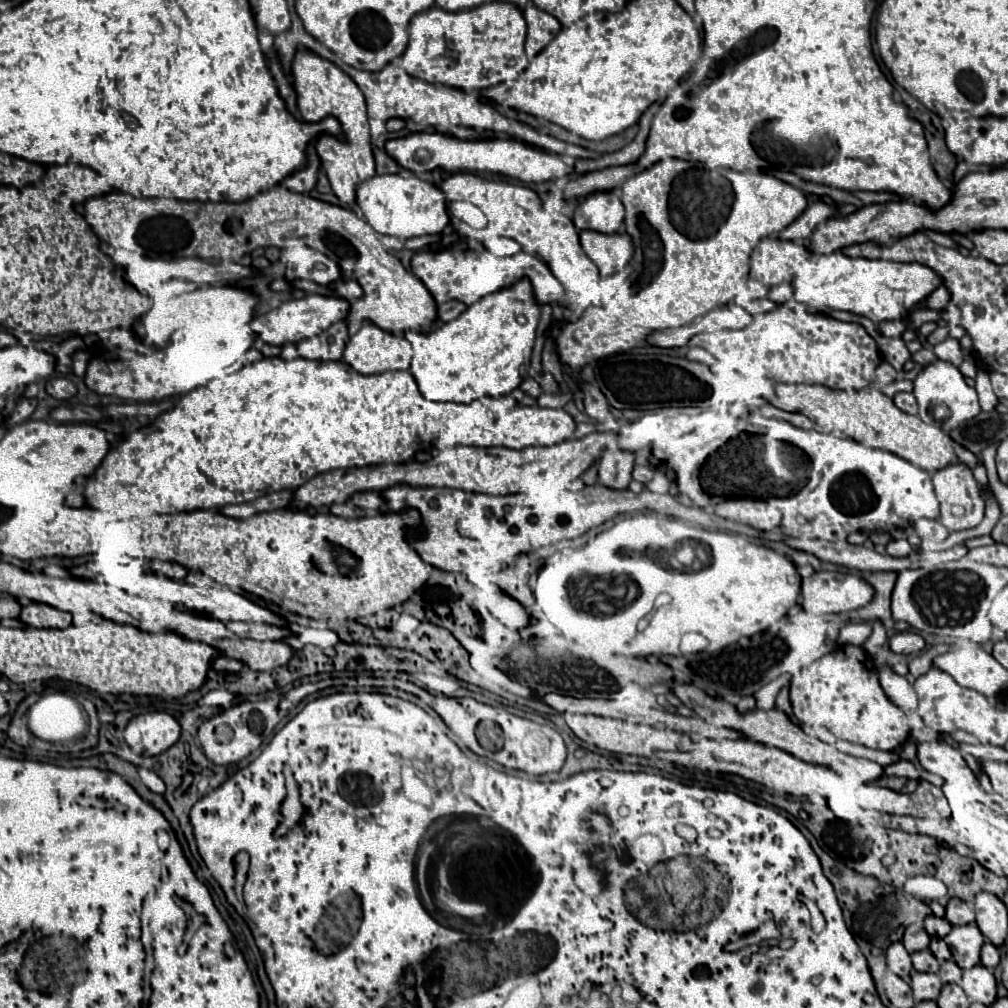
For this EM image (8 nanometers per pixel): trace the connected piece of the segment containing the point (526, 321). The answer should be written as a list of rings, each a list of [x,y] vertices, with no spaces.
[[[524,278],[512,288],[494,292],[478,300],[476,304],[468,306],[462,316],[458,316],[452,322],[438,324],[426,332],[414,332],[414,330],[404,330],[404,332],[390,332],[404,336],[410,342],[412,348],[412,360],[408,370],[388,370],[388,372],[408,372],[414,376],[420,394],[426,400],[432,402],[458,402],[458,404],[470,404],[472,400],[480,396],[508,396],[512,390],[520,386],[520,382],[528,376],[528,366],[530,366],[530,356],[536,340],[536,328],[540,320],[540,306],[534,300],[532,286]]]

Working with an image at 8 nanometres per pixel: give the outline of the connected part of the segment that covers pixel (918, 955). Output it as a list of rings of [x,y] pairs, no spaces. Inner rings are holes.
[[[922,950],[912,954],[912,964],[918,972],[938,972],[938,960],[934,958],[932,952]]]

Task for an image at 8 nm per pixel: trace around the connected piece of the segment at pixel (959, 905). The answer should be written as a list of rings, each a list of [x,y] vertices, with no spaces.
[[[950,898],[948,906],[946,906],[946,920],[950,924],[972,924],[974,922],[974,912],[964,900]]]

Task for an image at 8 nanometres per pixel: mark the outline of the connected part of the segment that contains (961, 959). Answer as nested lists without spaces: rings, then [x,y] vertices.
[[[958,926],[954,934],[954,948],[956,948],[956,962],[960,968],[972,968],[980,962],[980,948],[982,948],[982,934],[976,926]]]

